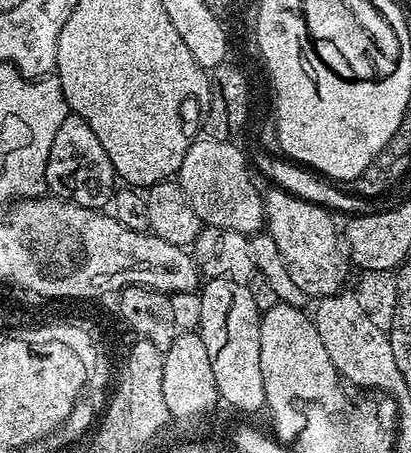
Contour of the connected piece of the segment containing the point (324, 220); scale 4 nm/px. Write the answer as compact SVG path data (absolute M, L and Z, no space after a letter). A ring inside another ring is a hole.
M268 190L270 191L262 194L262 203L266 209L264 226L272 240L276 240L276 248L280 248L280 256L284 256L296 288L300 288L300 292L304 292L310 300L327 298L328 295L341 291L348 262L340 241L340 226L334 223L335 215L316 203L309 203L308 200L289 194L286 190Z

